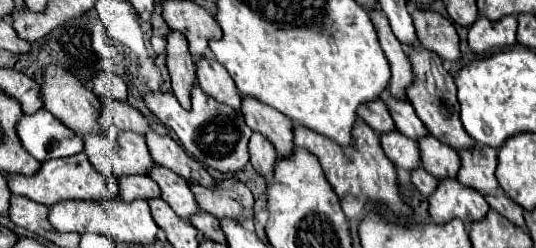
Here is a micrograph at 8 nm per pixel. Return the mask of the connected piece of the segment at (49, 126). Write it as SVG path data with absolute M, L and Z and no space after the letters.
M38 109L32 115L22 115L16 123L16 133L22 141L22 147L40 163L84 151L82 137L46 109Z

